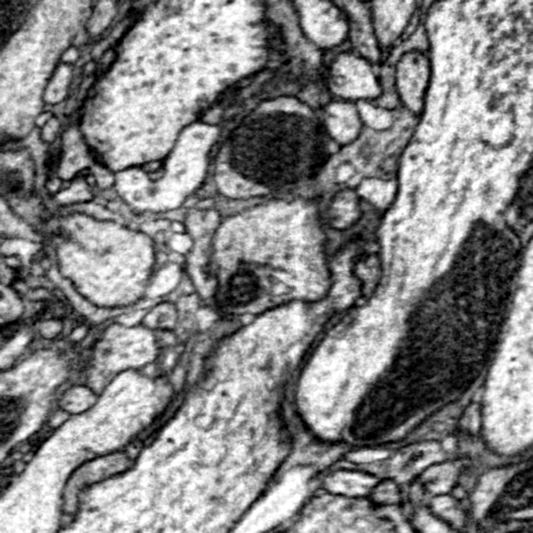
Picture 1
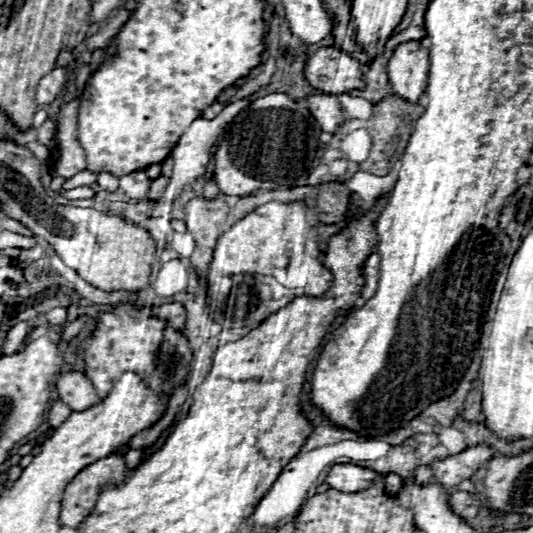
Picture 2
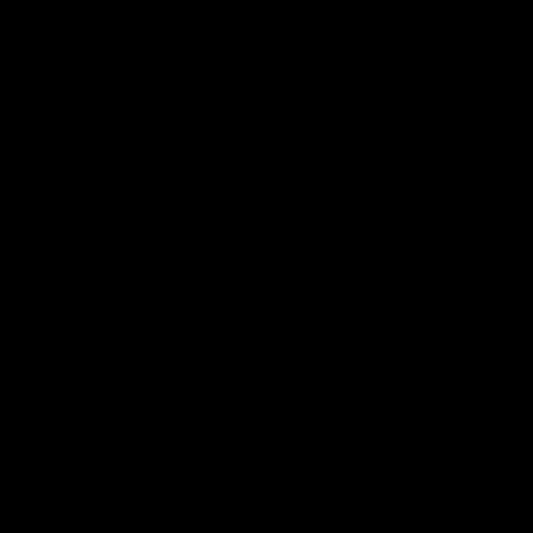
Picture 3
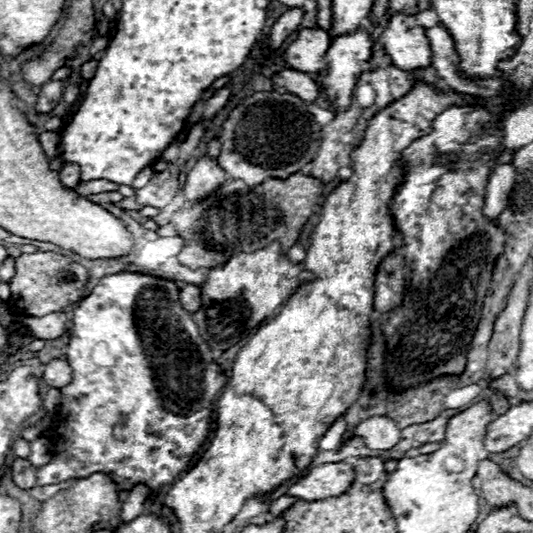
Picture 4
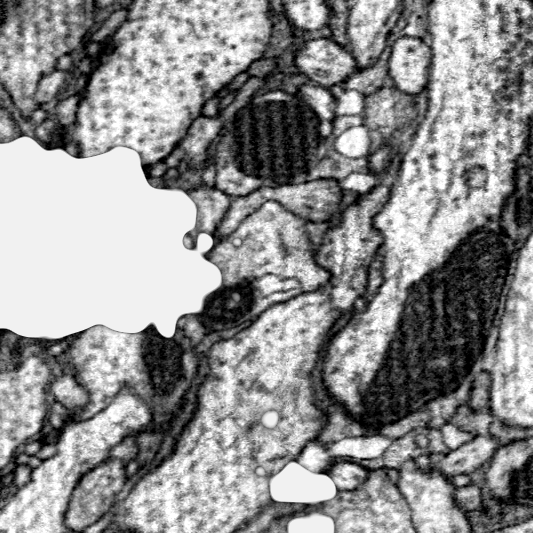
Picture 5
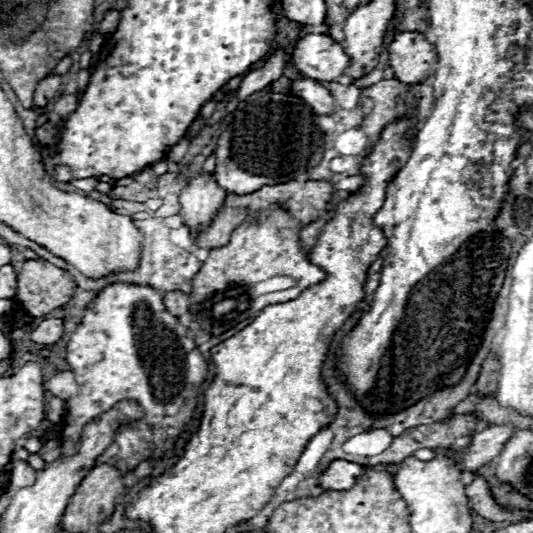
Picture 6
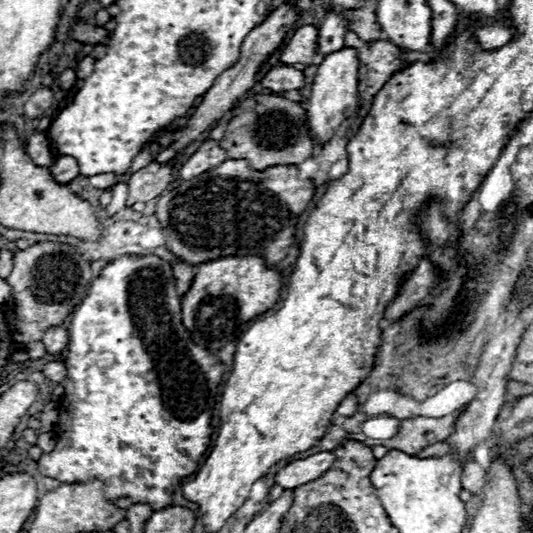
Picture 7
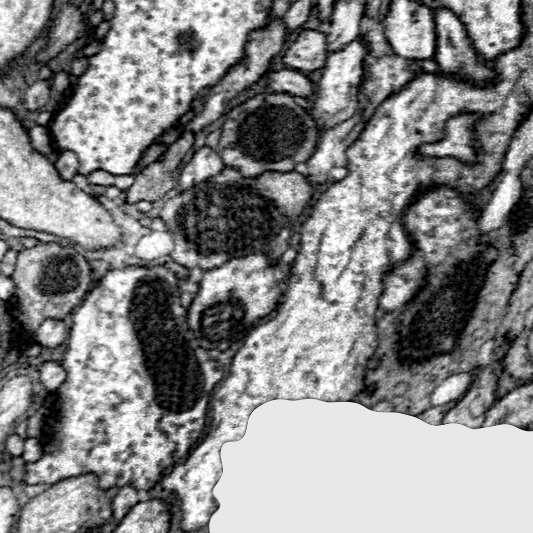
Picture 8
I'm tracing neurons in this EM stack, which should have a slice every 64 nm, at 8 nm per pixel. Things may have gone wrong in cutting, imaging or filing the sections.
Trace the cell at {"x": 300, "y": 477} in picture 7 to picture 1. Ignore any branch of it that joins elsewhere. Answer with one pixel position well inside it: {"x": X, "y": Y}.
{"x": 341, "y": 483}

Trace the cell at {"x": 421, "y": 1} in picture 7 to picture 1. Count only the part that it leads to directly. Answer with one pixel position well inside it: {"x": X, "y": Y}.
{"x": 413, "y": 72}

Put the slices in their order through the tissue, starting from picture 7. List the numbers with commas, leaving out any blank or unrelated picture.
7, 8, 4, 6, 5, 2, 1

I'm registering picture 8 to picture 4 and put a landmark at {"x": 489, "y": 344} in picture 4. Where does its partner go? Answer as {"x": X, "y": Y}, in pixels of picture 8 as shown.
{"x": 493, "y": 328}

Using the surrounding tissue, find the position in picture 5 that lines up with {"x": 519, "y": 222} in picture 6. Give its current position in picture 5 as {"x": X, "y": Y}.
{"x": 519, "y": 222}

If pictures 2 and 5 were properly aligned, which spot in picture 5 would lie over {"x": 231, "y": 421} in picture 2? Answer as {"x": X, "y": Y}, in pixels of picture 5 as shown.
{"x": 229, "y": 422}

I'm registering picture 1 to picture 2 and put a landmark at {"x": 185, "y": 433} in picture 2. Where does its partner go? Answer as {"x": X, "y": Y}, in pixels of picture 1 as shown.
{"x": 180, "y": 430}

